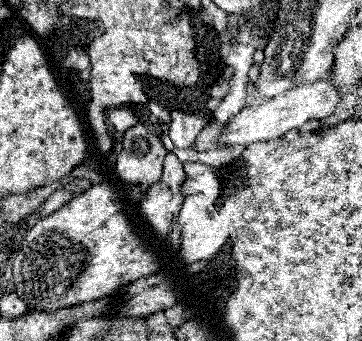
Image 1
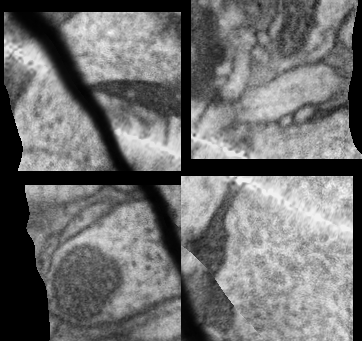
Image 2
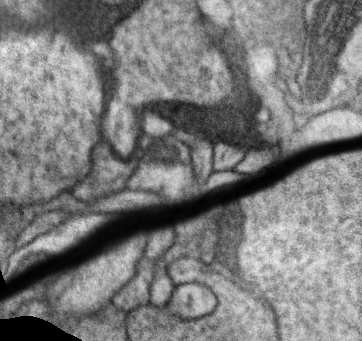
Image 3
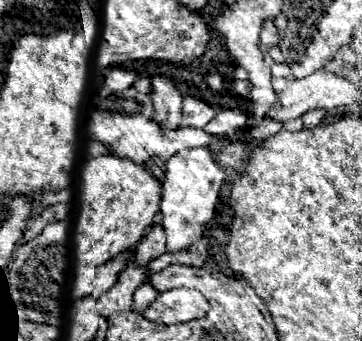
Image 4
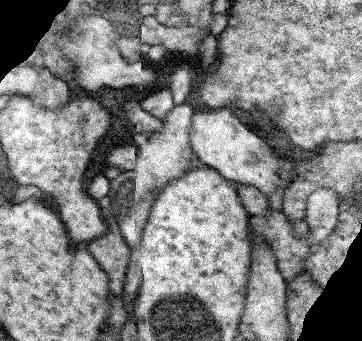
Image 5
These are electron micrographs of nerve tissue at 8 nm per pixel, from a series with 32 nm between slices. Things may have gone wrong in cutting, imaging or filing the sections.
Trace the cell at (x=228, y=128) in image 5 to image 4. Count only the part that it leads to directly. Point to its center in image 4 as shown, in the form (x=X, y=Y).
(x=190, y=194)

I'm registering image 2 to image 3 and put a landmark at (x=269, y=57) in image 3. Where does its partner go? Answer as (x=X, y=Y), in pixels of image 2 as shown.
(x=238, y=13)

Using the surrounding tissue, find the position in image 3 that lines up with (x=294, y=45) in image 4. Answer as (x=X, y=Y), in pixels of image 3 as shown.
(x=312, y=79)

